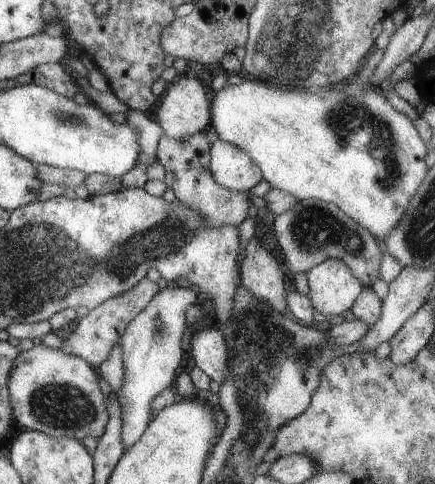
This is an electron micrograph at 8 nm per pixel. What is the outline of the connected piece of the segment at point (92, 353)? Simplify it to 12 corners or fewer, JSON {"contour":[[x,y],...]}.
{"contour":[[144,277],[79,317],[63,352],[94,369],[161,291]]}

